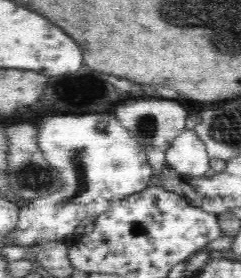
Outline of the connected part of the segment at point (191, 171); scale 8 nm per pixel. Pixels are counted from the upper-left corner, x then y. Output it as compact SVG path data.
M191 126L181 130L164 153L167 164L181 176L202 177L210 168L206 146Z

